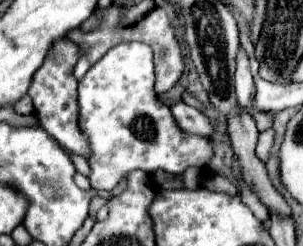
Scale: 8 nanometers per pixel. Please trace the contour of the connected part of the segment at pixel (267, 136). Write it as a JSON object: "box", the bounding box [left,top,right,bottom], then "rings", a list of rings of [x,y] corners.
{"box":[256,128,274,162],"rings":[[[272,128],[260,132],[260,136],[258,136],[258,146],[256,146],[256,154],[260,156],[260,160],[264,160],[264,162],[268,160],[268,152],[270,152],[270,148],[272,148],[272,142],[274,142],[274,130],[272,130]]]}

